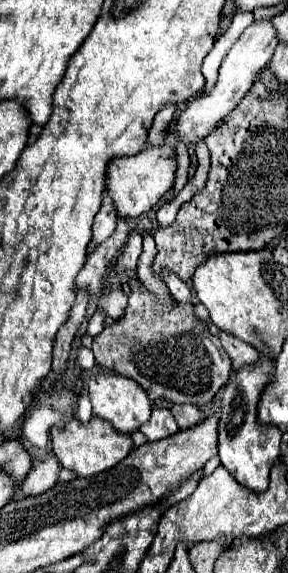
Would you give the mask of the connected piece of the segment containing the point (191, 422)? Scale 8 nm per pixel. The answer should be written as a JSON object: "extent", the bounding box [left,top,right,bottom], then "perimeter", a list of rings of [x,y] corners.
{"extent":[169,404,205,430],"perimeter":[[[171,404],[169,410],[171,410],[171,414],[175,416],[175,420],[177,420],[177,424],[179,424],[181,430],[191,428],[191,426],[195,426],[199,420],[205,418],[205,414],[203,414],[197,406],[191,406],[191,404],[183,404],[183,406]]]}

